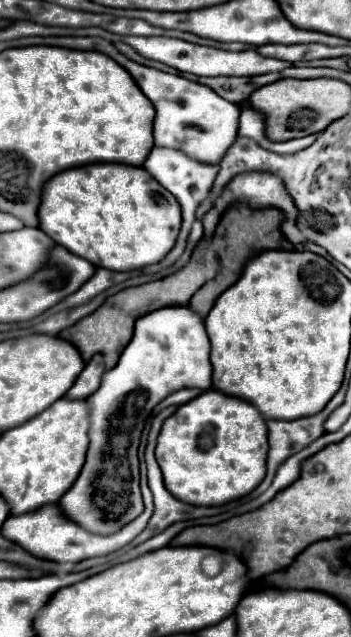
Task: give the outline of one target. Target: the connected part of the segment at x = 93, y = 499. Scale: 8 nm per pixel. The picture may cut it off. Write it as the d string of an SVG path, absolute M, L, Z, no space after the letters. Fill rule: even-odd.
M164 307L136 321L134 337L122 351L118 365L102 375L98 391L88 397L90 445L86 463L74 485L58 503L70 521L90 533L110 535L144 511L138 445L146 417L164 397L180 389L210 389L212 367L208 353L210 343L204 321L188 307Z

